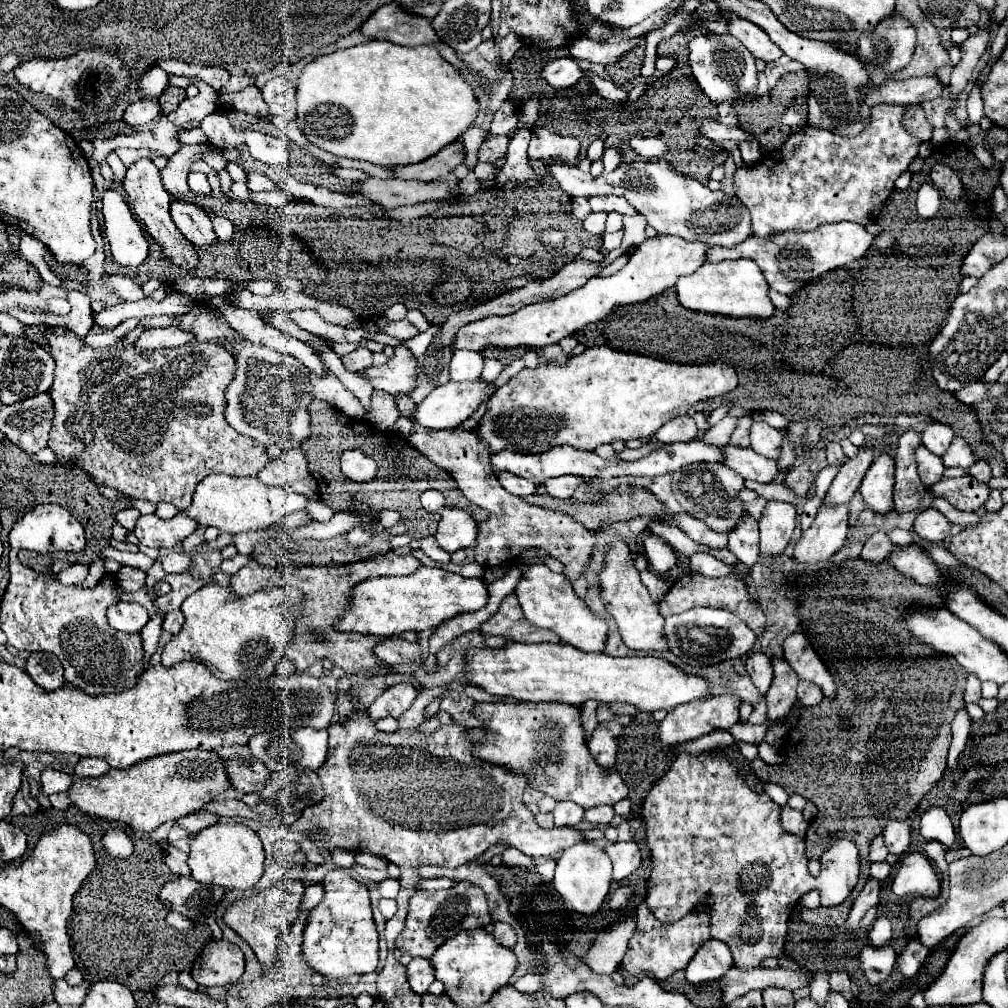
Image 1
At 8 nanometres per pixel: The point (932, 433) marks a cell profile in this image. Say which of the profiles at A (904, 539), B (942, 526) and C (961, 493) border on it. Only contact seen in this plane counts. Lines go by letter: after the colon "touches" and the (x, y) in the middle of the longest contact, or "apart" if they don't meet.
A: apart
B: apart
C: apart

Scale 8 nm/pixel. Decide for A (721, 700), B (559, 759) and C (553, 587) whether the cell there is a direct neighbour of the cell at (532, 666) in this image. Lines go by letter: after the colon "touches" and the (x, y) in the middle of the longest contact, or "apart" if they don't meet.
A: touches (689, 701)
B: touches (553, 701)
C: touches (580, 649)

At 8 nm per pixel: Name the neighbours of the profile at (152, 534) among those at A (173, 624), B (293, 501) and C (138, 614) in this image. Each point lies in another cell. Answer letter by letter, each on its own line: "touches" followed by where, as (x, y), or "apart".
A: apart
B: touches (191, 518)
C: apart

